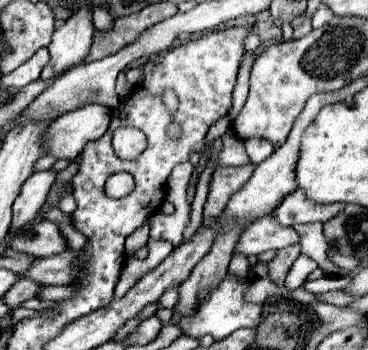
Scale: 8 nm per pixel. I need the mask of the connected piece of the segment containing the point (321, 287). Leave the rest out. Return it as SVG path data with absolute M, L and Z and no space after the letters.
M346 275L346 277L322 277L322 279L316 279L312 281L306 281L304 283L304 289L314 293L314 295L320 295L320 293L328 293L328 291L334 291L334 289L346 289L352 281L352 275Z

